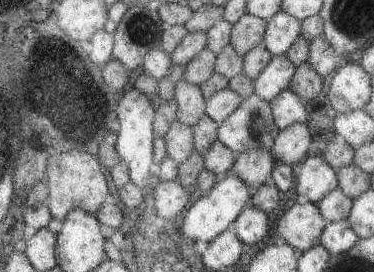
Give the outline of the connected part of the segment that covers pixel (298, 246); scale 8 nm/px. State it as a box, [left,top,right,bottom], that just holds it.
[275,203,327,254]

